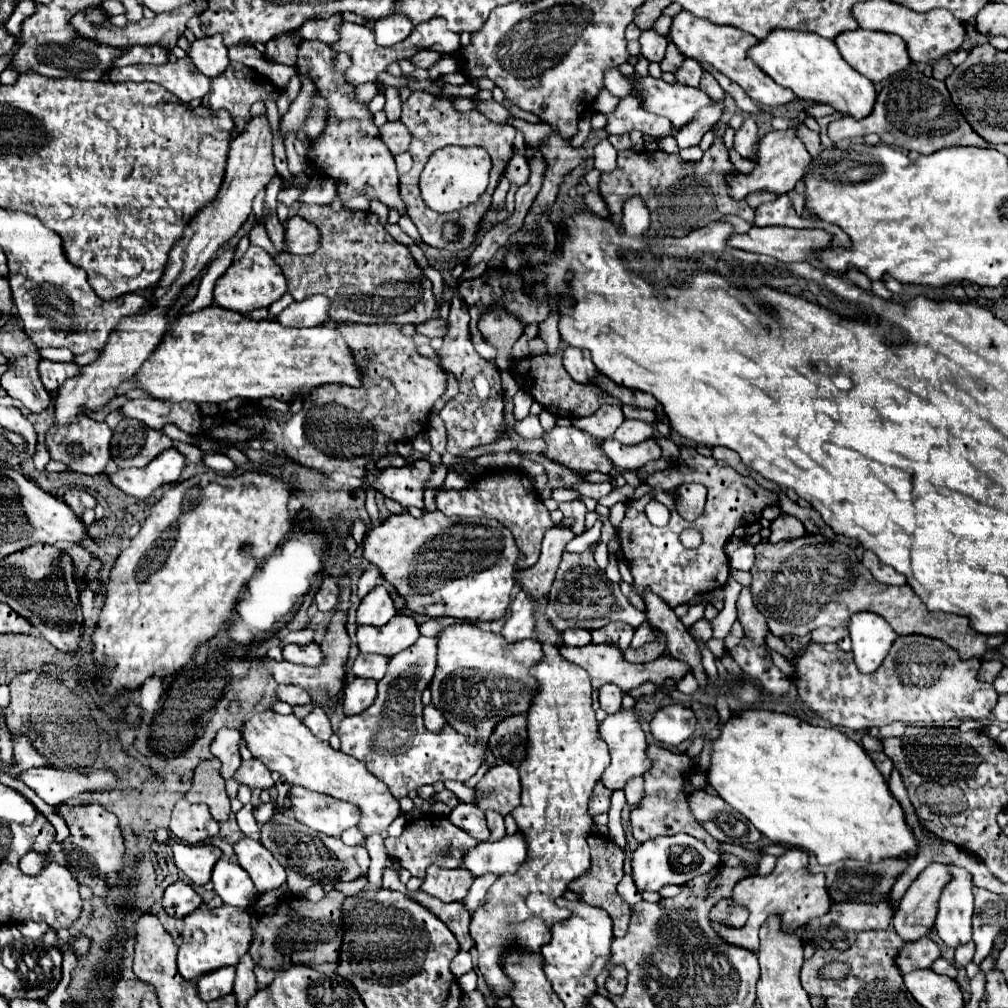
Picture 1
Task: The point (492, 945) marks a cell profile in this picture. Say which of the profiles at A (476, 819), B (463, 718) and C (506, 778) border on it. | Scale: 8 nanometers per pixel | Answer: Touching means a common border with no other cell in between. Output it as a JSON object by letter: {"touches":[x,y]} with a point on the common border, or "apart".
{"A":"apart","B":{"touches":[532,677]},"C":{"touches":[520,789]}}

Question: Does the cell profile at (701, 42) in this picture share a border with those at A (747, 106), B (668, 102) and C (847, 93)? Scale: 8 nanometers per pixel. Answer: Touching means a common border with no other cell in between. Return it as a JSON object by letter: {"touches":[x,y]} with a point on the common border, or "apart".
{"A":{"touches":[731,80]},"B":"apart","C":{"touches":[767,73]}}

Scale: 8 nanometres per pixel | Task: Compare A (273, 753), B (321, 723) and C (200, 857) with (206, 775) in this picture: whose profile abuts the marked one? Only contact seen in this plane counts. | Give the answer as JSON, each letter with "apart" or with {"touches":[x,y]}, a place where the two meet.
{"A":"apart","B":"apart","C":"apart"}

